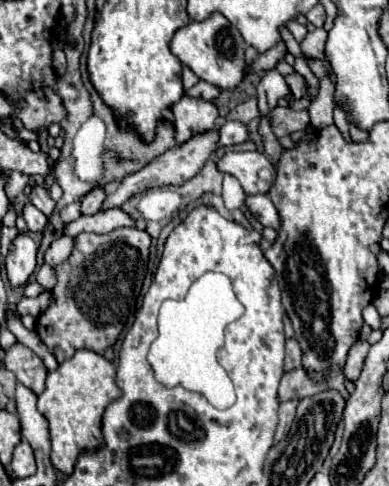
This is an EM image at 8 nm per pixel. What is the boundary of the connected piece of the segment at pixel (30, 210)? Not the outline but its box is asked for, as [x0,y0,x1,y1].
[24,203,48,233]

